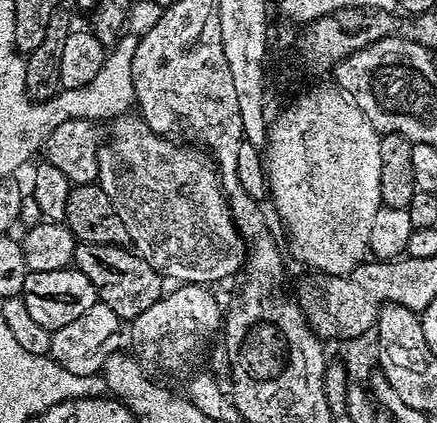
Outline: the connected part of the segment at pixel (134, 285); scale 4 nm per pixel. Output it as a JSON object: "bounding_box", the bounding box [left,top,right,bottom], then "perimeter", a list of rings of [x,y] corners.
{"bounding_box":[73,243,165,321],"perimeter":[[[79,243],[75,248],[73,267],[74,270],[85,273],[89,281],[93,281],[95,291],[99,295],[99,302],[109,305],[109,309],[113,309],[113,313],[117,313],[121,321],[137,318],[165,294],[164,276],[155,271],[153,265],[146,263],[140,255],[136,255],[134,250],[126,246]]]}

